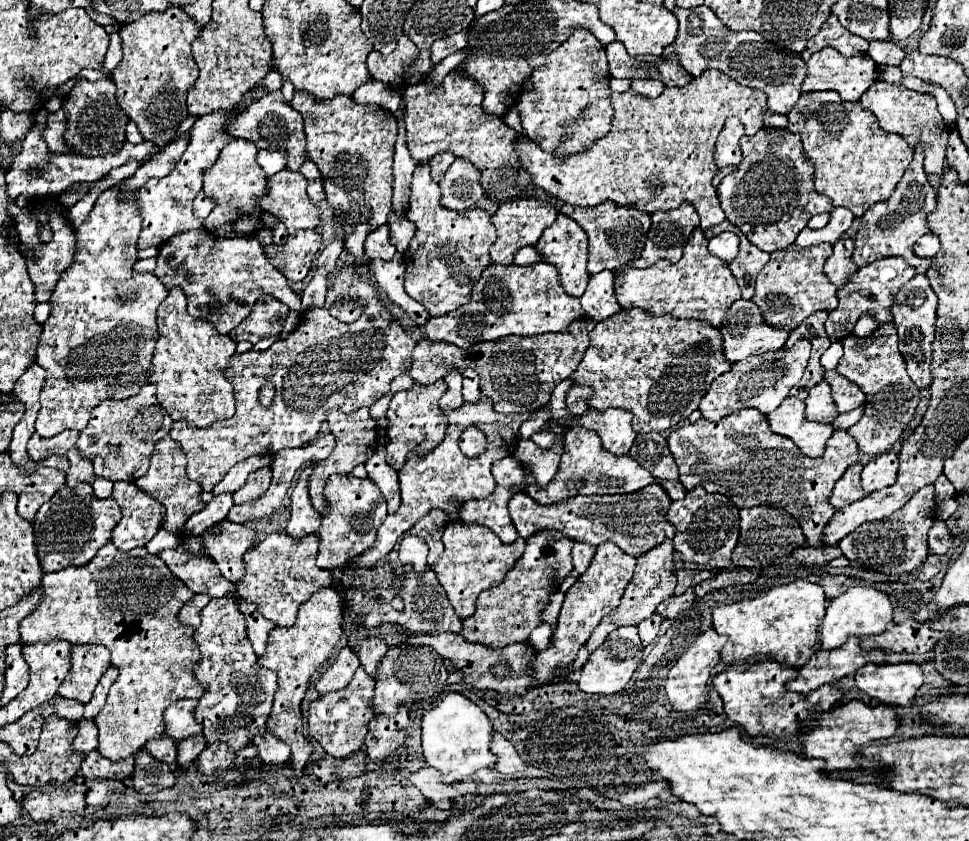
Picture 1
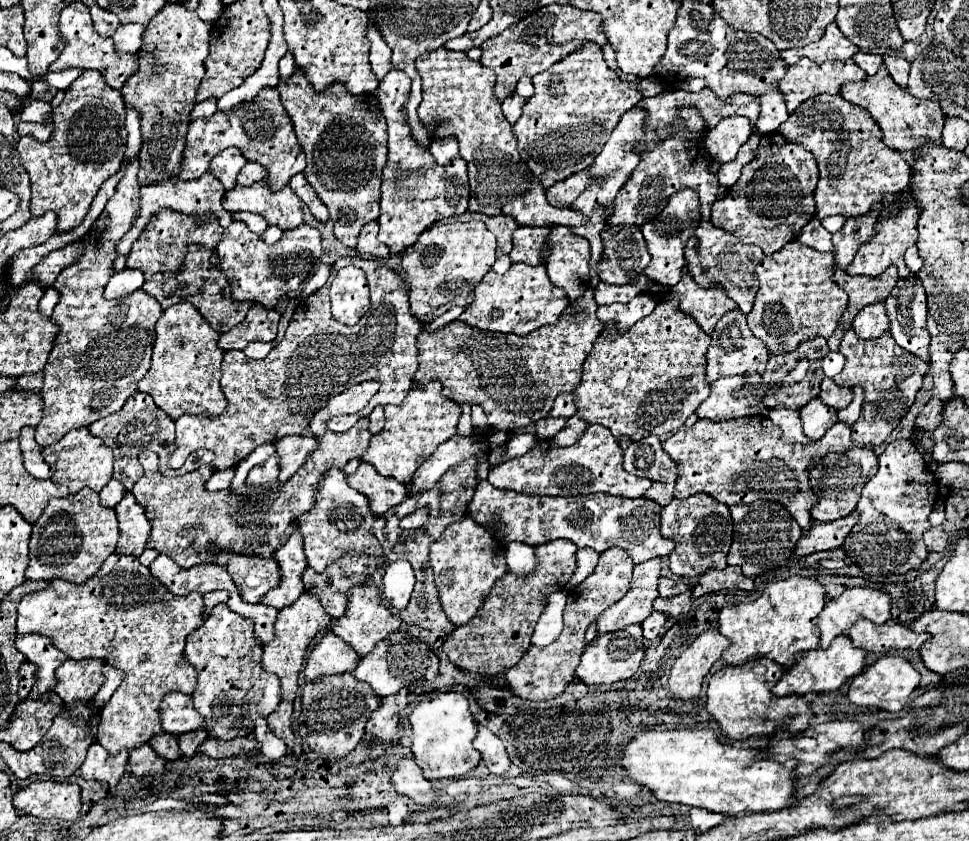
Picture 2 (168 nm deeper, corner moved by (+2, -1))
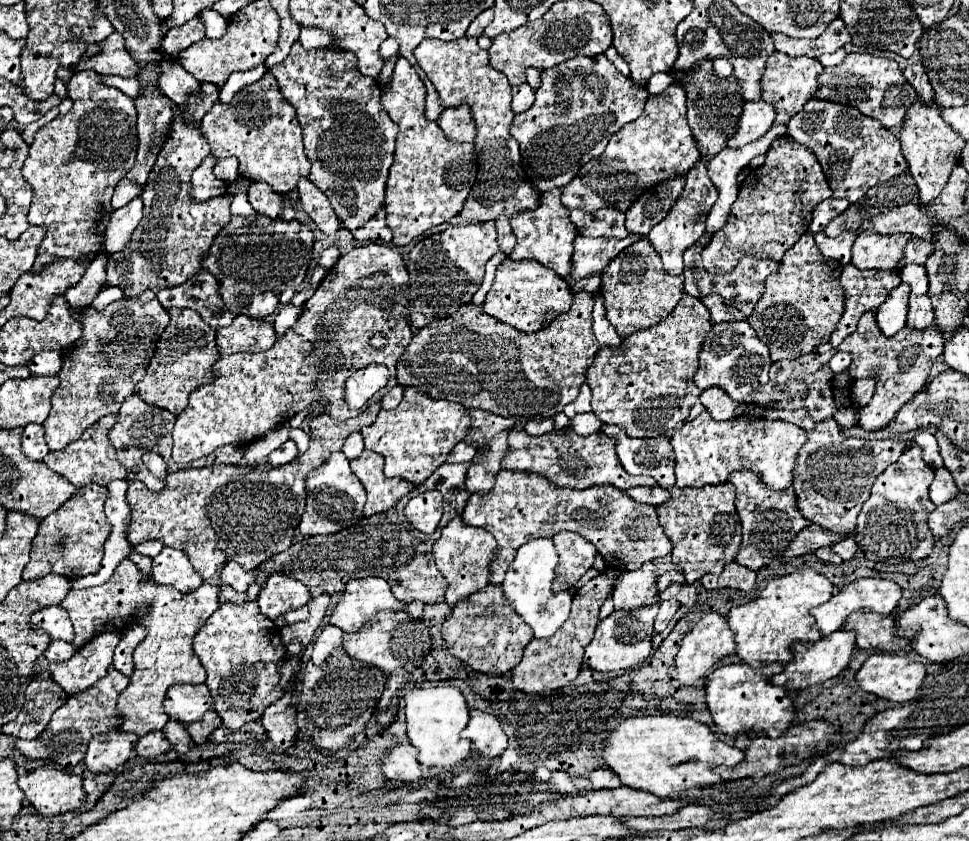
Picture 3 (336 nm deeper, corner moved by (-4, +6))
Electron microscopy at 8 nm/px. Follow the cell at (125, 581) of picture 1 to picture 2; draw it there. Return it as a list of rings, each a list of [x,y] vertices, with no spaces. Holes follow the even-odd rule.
[[[112,553],[98,573],[76,585],[68,583],[64,579],[52,579],[50,587],[46,591],[34,591],[24,595],[24,599],[18,605],[18,619],[16,629],[20,635],[38,633],[48,637],[56,649],[66,653],[72,659],[88,659],[96,657],[104,663],[118,667],[124,671],[124,679],[112,699],[102,707],[100,713],[100,725],[98,725],[98,743],[112,753],[120,753],[122,749],[134,749],[154,735],[162,733],[160,725],[160,703],[166,693],[180,691],[190,695],[196,687],[196,671],[194,667],[184,659],[184,641],[186,637],[202,625],[202,593],[190,593],[184,597],[172,595],[152,573],[146,565],[138,561],[138,557],[132,555],[120,555]]]

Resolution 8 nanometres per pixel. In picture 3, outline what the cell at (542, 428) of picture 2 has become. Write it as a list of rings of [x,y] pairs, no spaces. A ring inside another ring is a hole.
[[[530,420],[524,424],[524,430],[530,434],[530,436],[542,436],[542,434],[548,434],[552,432],[554,424],[552,420]]]

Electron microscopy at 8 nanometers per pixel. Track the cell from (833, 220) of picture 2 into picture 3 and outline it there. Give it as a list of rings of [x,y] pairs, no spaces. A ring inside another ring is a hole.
[[[830,198],[830,200],[820,202],[820,204],[816,206],[816,210],[814,210],[814,220],[812,220],[812,224],[810,224],[808,230],[810,230],[812,234],[822,232],[824,226],[826,226],[832,218],[836,218],[836,216],[838,216],[838,214],[840,214],[848,204],[850,204],[848,198],[840,198],[840,200]]]

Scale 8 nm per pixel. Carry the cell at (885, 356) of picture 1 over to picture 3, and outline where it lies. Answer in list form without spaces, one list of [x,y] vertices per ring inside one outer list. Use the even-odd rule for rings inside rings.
[[[876,310],[864,312],[858,322],[856,332],[850,334],[838,346],[838,350],[846,350],[854,358],[850,364],[850,370],[848,370],[850,376],[854,376],[854,378],[874,376],[878,380],[872,400],[860,410],[858,424],[870,432],[884,428],[896,416],[896,412],[918,390],[924,388],[928,374],[930,374],[930,366],[942,354],[942,348],[944,348],[944,336],[942,336],[942,332],[938,332],[936,324],[926,328],[926,332],[914,332],[914,328],[904,326],[896,336],[886,338],[876,324]]]

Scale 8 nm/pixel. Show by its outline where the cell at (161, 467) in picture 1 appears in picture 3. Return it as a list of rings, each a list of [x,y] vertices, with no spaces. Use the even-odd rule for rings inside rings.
[[[380,402],[370,404],[360,416],[344,422],[330,416],[312,416],[308,422],[308,450],[282,468],[210,464],[204,468],[166,474],[162,458],[154,452],[146,452],[142,456],[144,464],[158,478],[166,480],[166,488],[156,494],[150,492],[142,482],[128,482],[126,500],[132,510],[126,530],[128,542],[136,546],[146,540],[160,540],[164,546],[178,548],[188,554],[194,570],[204,580],[210,580],[214,572],[218,572],[230,560],[238,562],[246,570],[258,568],[272,554],[290,548],[292,536],[306,506],[306,474],[320,466],[332,452],[342,450],[348,434],[370,426],[380,408]]]

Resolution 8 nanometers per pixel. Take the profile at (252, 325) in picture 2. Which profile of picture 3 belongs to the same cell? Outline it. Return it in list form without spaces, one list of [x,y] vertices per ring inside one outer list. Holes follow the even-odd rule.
[[[236,316],[230,326],[216,328],[216,346],[224,356],[234,352],[266,352],[274,342],[274,326],[266,320],[250,320],[250,316]]]

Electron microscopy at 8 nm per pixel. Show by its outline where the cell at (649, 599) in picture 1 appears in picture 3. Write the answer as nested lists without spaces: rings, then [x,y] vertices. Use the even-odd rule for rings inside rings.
[[[646,562],[634,572],[620,572],[612,590],[616,610],[638,610],[650,606],[654,604],[654,596],[658,596],[658,590],[652,562]]]

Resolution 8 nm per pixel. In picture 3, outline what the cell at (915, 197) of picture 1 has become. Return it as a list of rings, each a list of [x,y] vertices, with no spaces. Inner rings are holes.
[[[862,232],[852,246],[850,264],[860,270],[898,270],[898,264],[904,260],[906,240],[910,240],[906,234],[882,236],[878,232]]]

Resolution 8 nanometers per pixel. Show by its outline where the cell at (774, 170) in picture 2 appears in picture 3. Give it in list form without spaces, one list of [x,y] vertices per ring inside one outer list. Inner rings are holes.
[[[790,136],[776,138],[766,154],[766,164],[752,170],[748,180],[744,180],[726,226],[702,250],[704,268],[712,274],[726,274],[738,266],[742,254],[766,256],[780,262],[784,252],[808,230],[816,204],[830,196],[830,186],[810,148]]]

